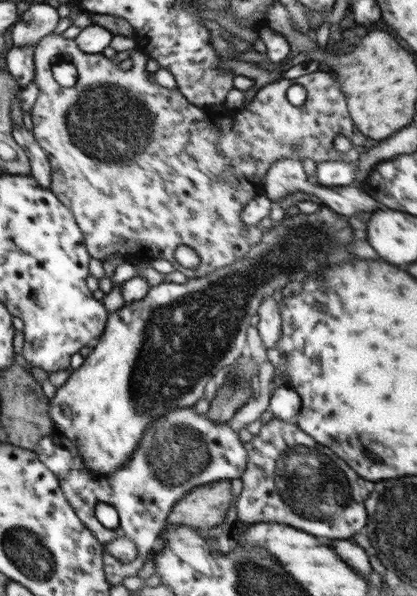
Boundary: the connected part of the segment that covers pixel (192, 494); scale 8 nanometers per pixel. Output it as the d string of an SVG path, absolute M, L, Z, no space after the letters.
M220 480L219 482L212 482L199 486L197 489L190 490L171 509L168 520L166 521L166 528L169 524L183 524L186 526L195 526L206 531L212 527L221 525L223 520L226 519L228 509L236 502L231 486L229 481Z

